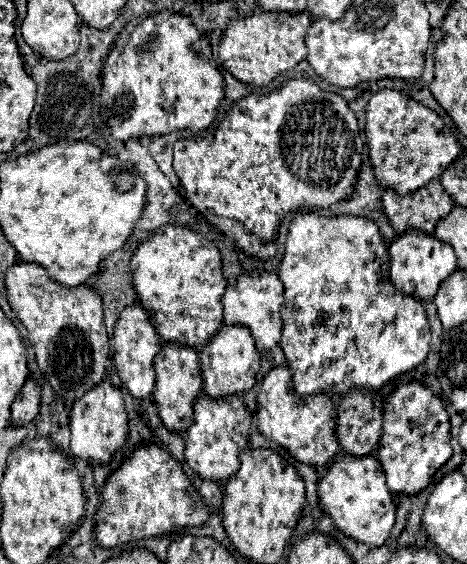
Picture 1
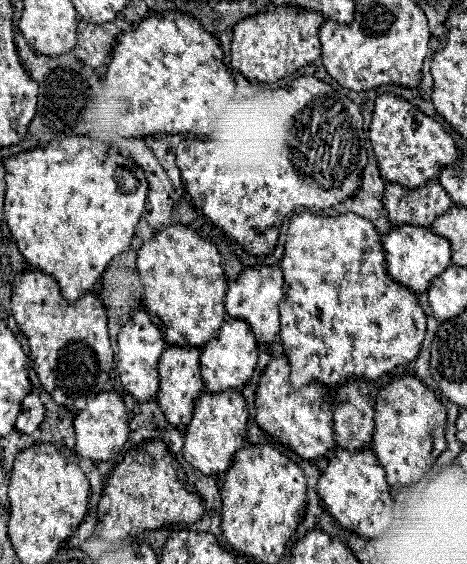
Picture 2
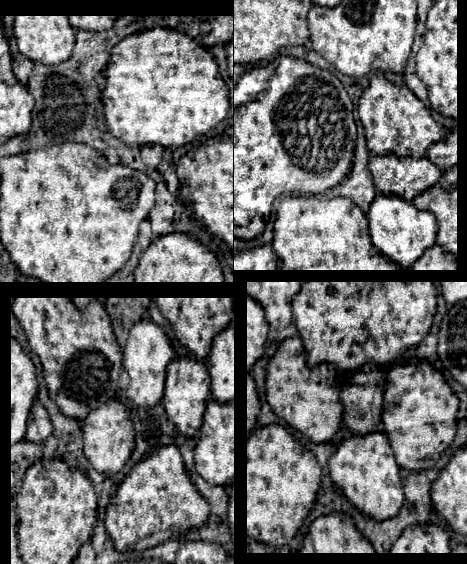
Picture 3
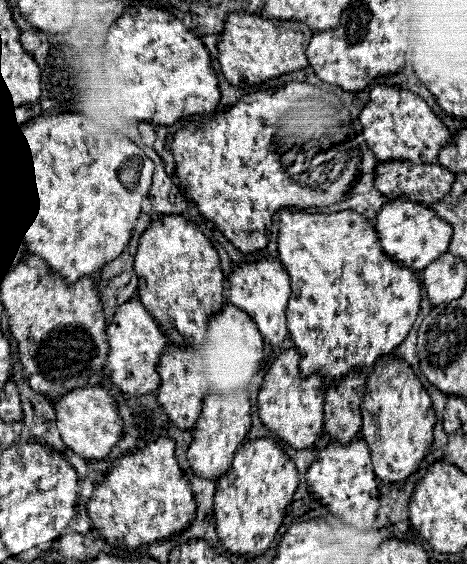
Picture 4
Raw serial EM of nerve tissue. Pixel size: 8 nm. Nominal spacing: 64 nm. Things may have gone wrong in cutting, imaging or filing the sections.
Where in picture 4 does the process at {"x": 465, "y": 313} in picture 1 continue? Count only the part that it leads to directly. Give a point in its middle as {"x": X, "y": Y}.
{"x": 446, "y": 276}

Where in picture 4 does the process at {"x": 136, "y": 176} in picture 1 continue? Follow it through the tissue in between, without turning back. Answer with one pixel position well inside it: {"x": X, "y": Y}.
{"x": 78, "y": 192}

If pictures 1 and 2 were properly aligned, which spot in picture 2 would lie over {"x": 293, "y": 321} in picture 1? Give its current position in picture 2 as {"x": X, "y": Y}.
{"x": 291, "y": 316}

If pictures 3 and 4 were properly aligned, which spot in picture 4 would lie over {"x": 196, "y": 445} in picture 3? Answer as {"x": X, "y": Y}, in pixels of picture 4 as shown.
{"x": 192, "y": 443}

